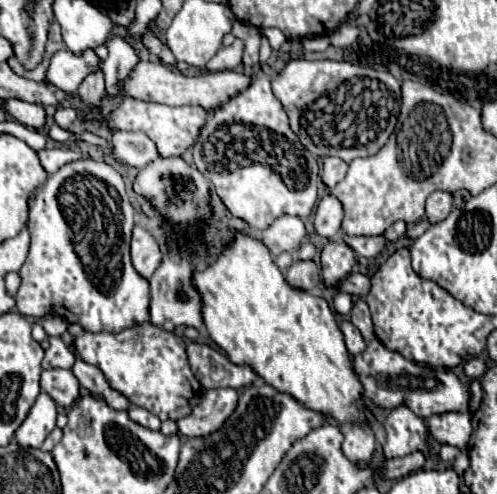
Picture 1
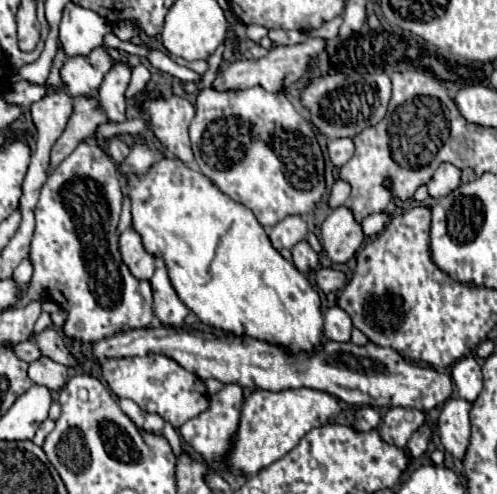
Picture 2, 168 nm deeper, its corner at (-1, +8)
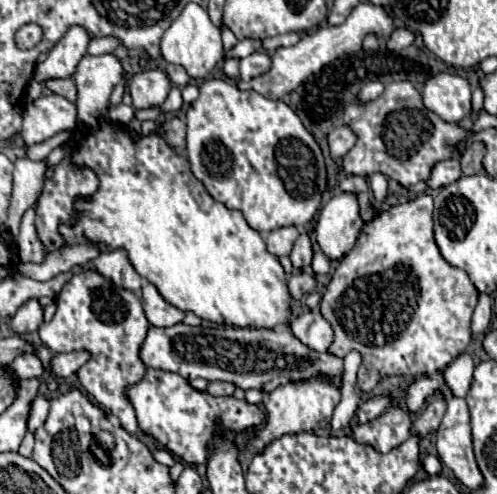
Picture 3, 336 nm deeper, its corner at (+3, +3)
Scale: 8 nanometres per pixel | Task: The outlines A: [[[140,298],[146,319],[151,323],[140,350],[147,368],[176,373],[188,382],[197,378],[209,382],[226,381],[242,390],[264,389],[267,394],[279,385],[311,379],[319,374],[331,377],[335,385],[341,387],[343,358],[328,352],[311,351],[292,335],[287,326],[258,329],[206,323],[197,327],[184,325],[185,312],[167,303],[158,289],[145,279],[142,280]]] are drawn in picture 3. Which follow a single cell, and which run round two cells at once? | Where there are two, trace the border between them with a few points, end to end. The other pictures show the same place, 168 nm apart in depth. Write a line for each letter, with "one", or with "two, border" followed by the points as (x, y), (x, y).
A: two, border (181, 322), (176, 322), (170, 326), (151, 326)

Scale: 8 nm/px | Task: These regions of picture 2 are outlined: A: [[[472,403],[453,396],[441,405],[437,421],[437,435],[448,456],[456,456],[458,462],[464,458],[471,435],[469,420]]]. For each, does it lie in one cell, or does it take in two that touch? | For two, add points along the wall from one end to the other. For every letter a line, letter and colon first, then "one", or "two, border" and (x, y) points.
A: one

